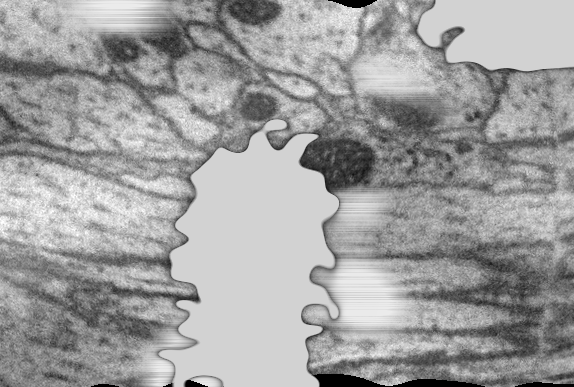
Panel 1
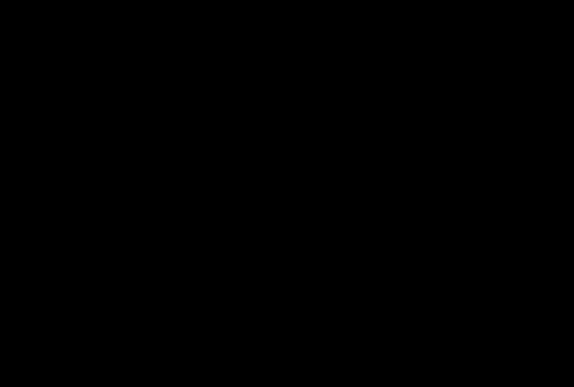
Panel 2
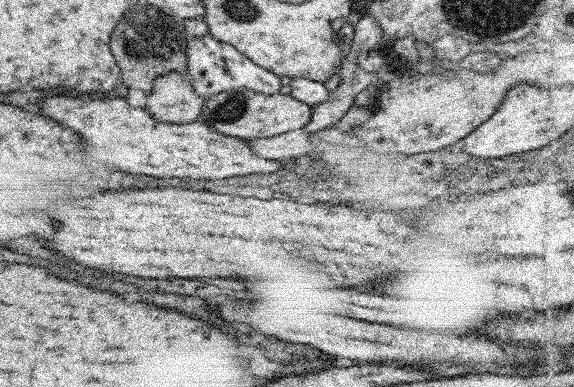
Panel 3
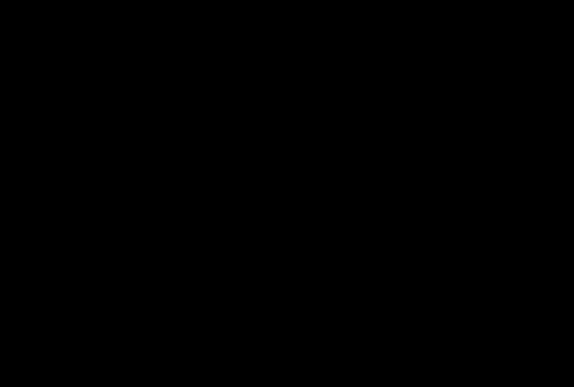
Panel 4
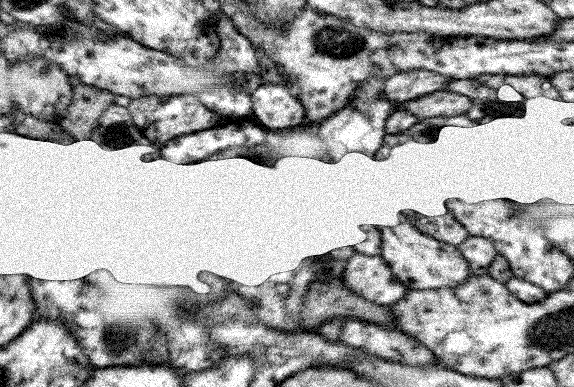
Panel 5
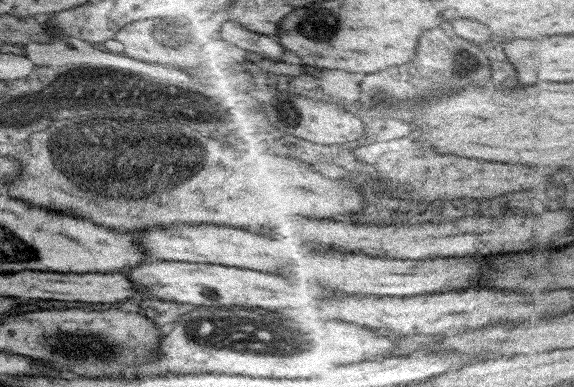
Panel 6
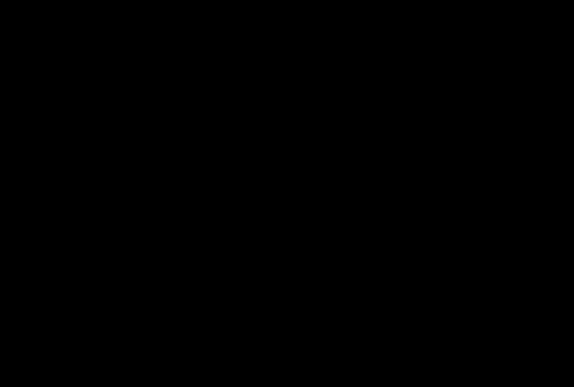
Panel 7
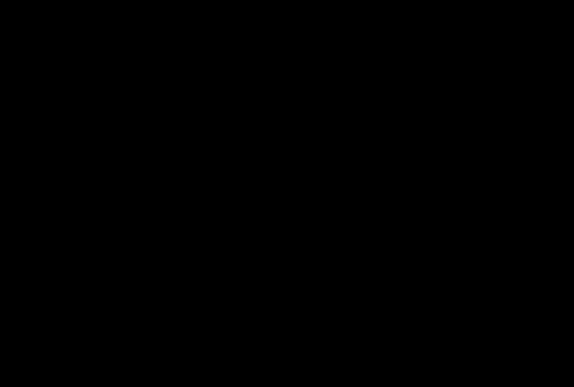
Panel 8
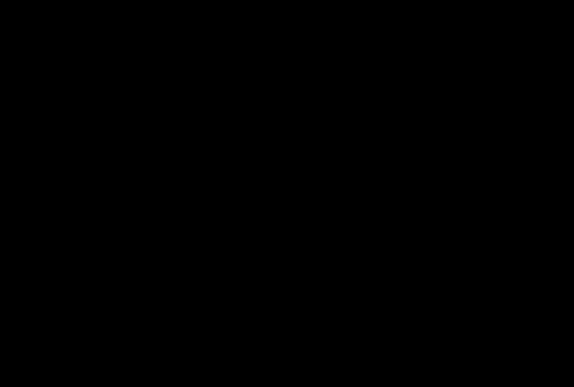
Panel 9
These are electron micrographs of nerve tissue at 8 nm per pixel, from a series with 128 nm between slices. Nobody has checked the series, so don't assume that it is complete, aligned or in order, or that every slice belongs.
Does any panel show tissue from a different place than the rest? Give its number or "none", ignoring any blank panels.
5

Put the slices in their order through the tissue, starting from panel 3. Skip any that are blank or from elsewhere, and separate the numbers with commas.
3, 1, 6

